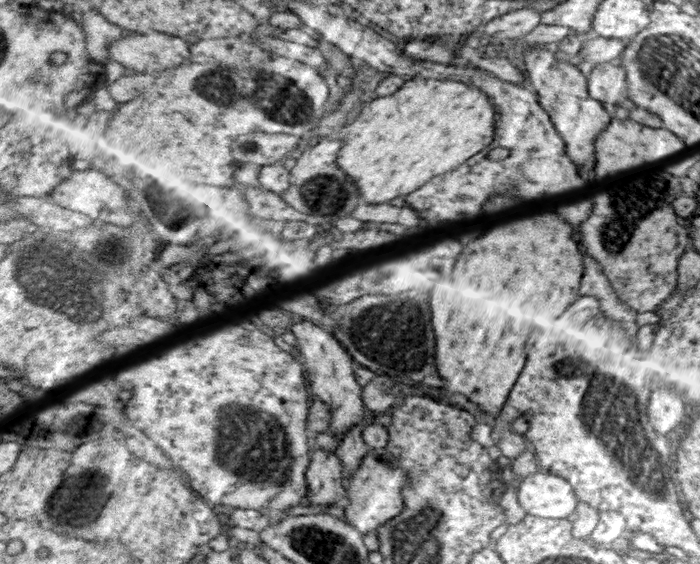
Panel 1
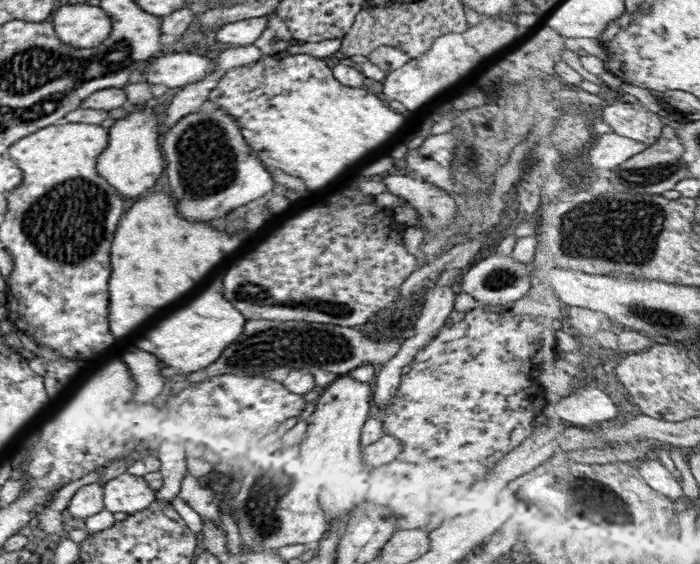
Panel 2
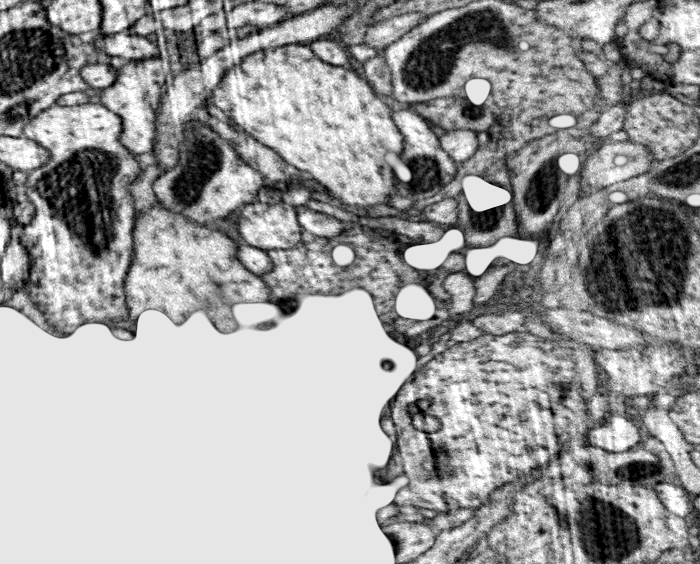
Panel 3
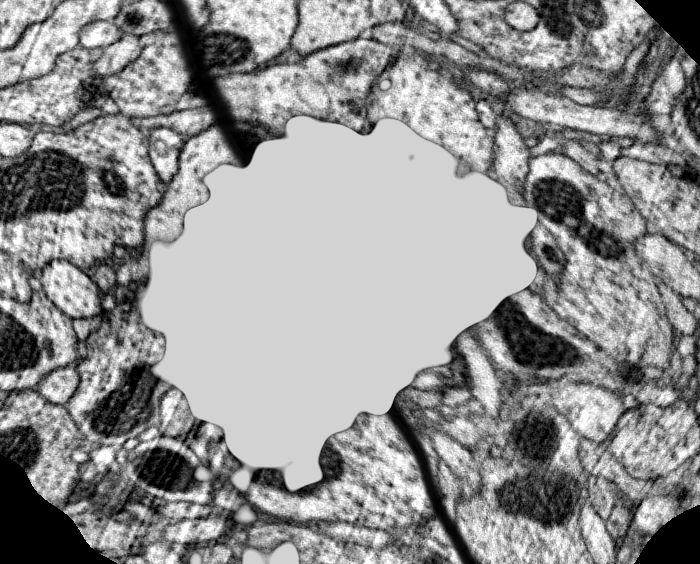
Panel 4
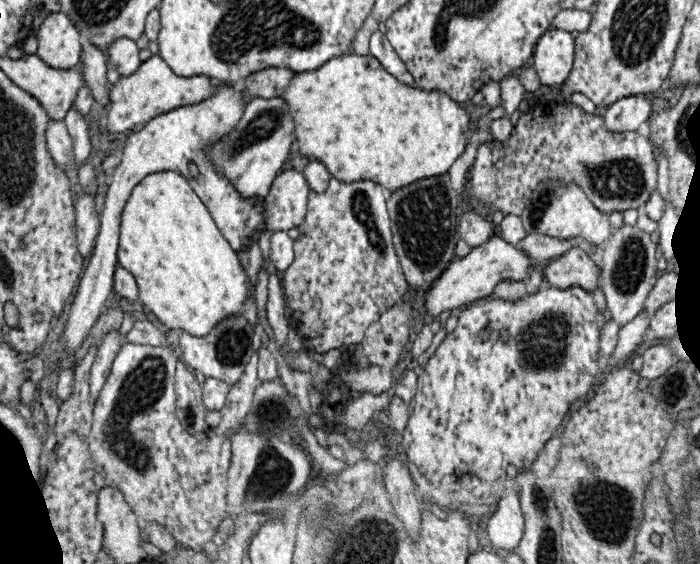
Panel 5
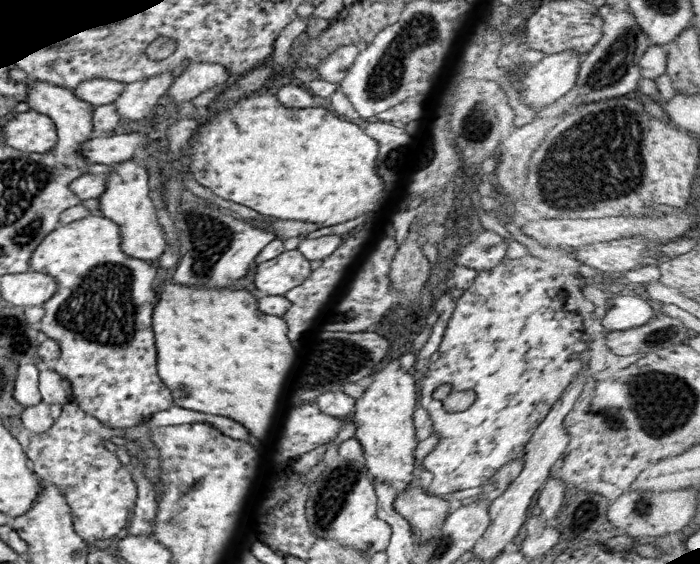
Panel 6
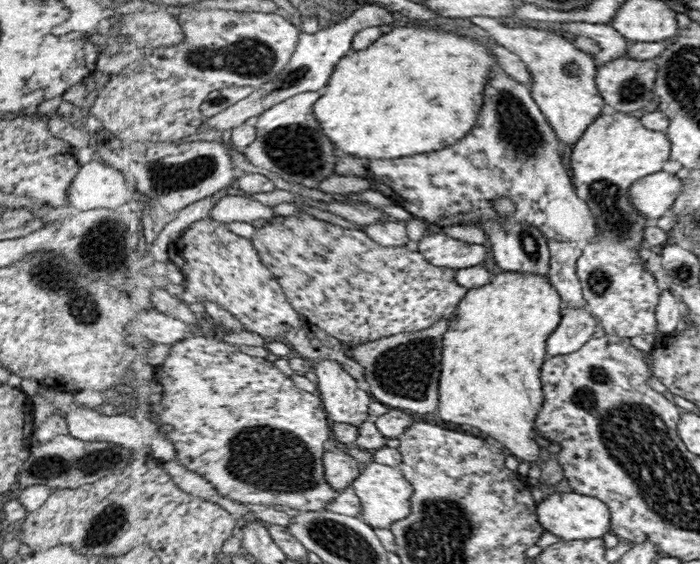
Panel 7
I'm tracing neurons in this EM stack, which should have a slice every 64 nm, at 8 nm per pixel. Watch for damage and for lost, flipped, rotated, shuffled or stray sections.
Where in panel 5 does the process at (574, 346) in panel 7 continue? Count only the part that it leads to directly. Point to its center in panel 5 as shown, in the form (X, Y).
(381, 48)

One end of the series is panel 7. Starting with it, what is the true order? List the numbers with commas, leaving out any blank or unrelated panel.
7, 4, 1, 5, 3, 6, 2

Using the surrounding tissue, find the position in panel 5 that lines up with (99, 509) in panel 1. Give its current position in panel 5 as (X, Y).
(611, 489)

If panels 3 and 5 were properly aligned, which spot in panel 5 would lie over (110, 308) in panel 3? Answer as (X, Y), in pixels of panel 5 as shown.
(354, 41)

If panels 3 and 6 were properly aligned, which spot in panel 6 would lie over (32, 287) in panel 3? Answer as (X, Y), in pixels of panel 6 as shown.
(78, 403)

